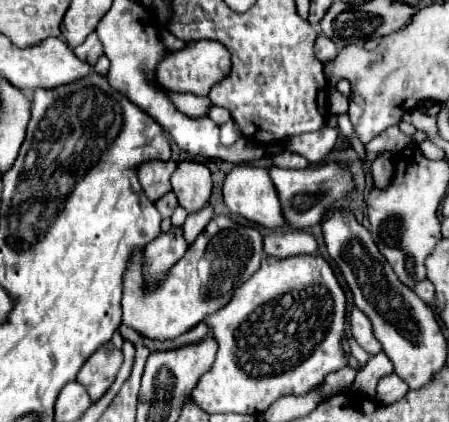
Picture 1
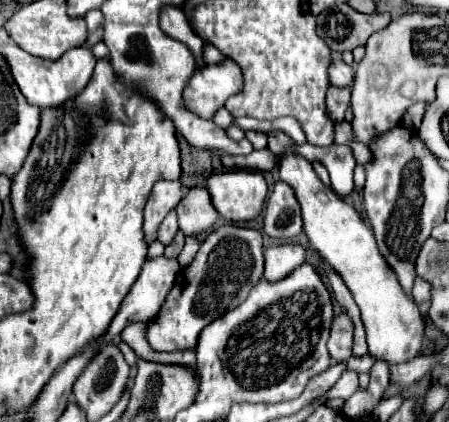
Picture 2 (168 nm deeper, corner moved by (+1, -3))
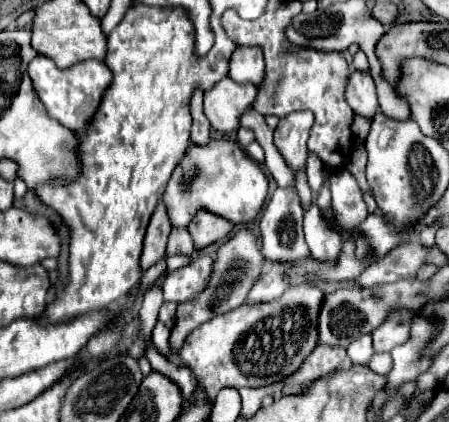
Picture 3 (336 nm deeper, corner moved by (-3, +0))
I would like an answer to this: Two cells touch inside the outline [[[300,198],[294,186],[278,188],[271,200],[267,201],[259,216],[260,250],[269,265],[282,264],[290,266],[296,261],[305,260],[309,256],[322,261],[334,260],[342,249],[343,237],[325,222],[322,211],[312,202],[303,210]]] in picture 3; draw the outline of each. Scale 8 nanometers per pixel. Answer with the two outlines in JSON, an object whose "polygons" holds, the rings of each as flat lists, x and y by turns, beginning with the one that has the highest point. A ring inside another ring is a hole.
{"polygons":[[[294,186,278,188,271,200,267,201,259,216,260,250,269,265,282,264,290,266,296,261,305,260,311,256,311,251,304,237,304,210,301,208,300,198]],[[312,202,304,210,303,230,311,256,322,261,334,260,342,249,343,237,325,222,322,211]]]}

